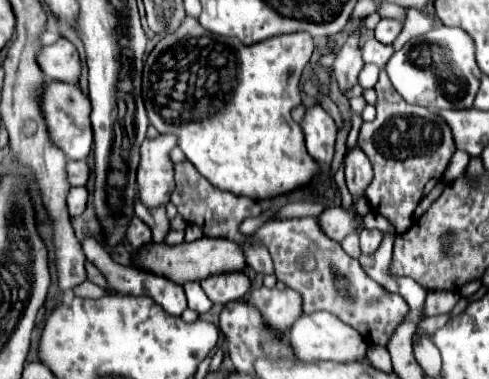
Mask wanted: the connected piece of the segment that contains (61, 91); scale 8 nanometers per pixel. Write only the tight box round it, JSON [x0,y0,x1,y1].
[39,80,93,160]

